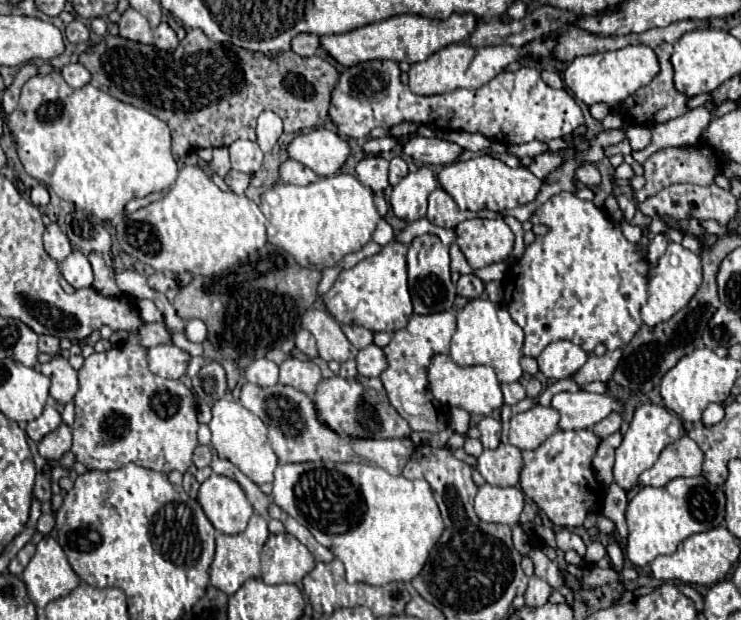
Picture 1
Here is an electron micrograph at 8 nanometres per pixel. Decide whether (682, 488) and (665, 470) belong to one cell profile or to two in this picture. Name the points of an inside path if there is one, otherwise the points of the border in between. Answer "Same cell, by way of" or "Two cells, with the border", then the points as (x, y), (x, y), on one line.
Two cells, with the border (638, 487), (665, 487), (668, 486), (669, 482), (672, 481), (672, 479), (677, 479), (678, 477), (688, 478), (701, 476)

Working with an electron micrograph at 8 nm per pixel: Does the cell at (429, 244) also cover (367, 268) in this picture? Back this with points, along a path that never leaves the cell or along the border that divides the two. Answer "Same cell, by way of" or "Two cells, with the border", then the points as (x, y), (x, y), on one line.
Two cells, with the border (409, 244), (406, 259), (408, 266), (408, 289), (410, 290), (410, 297), (412, 298), (413, 314)

